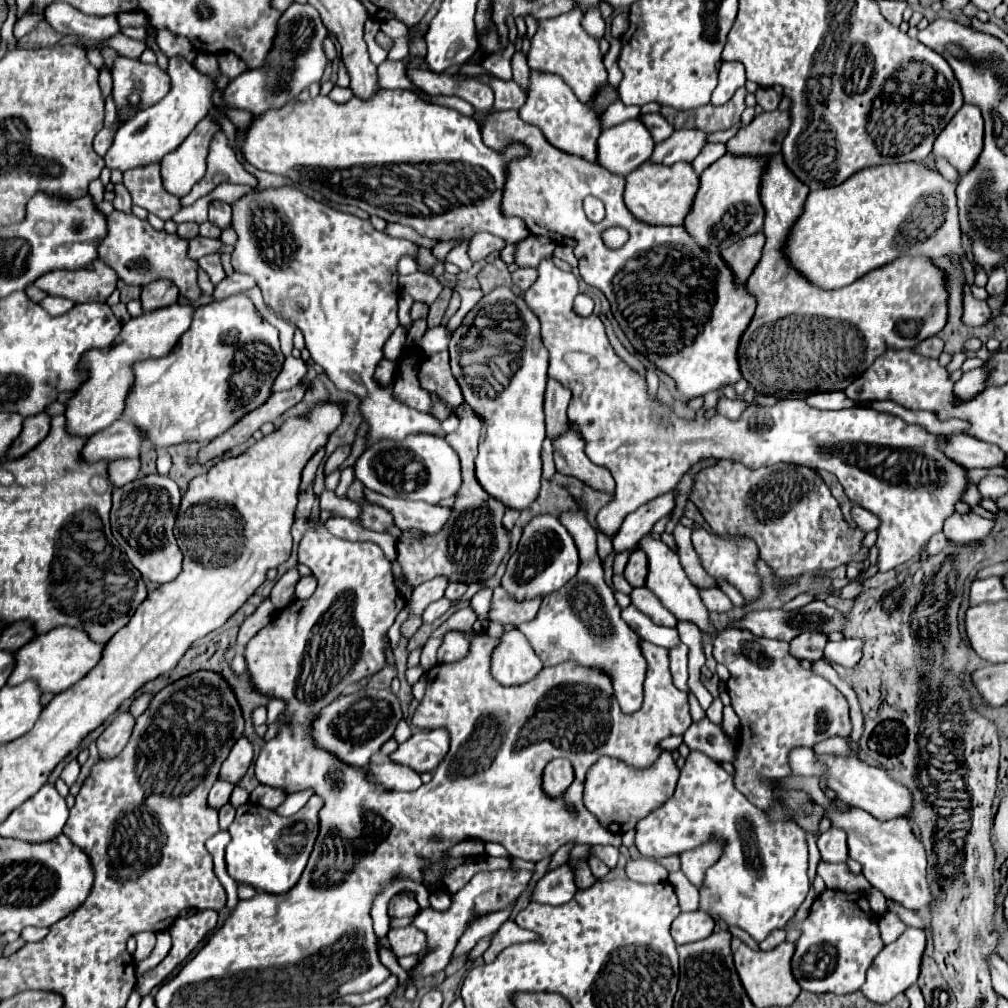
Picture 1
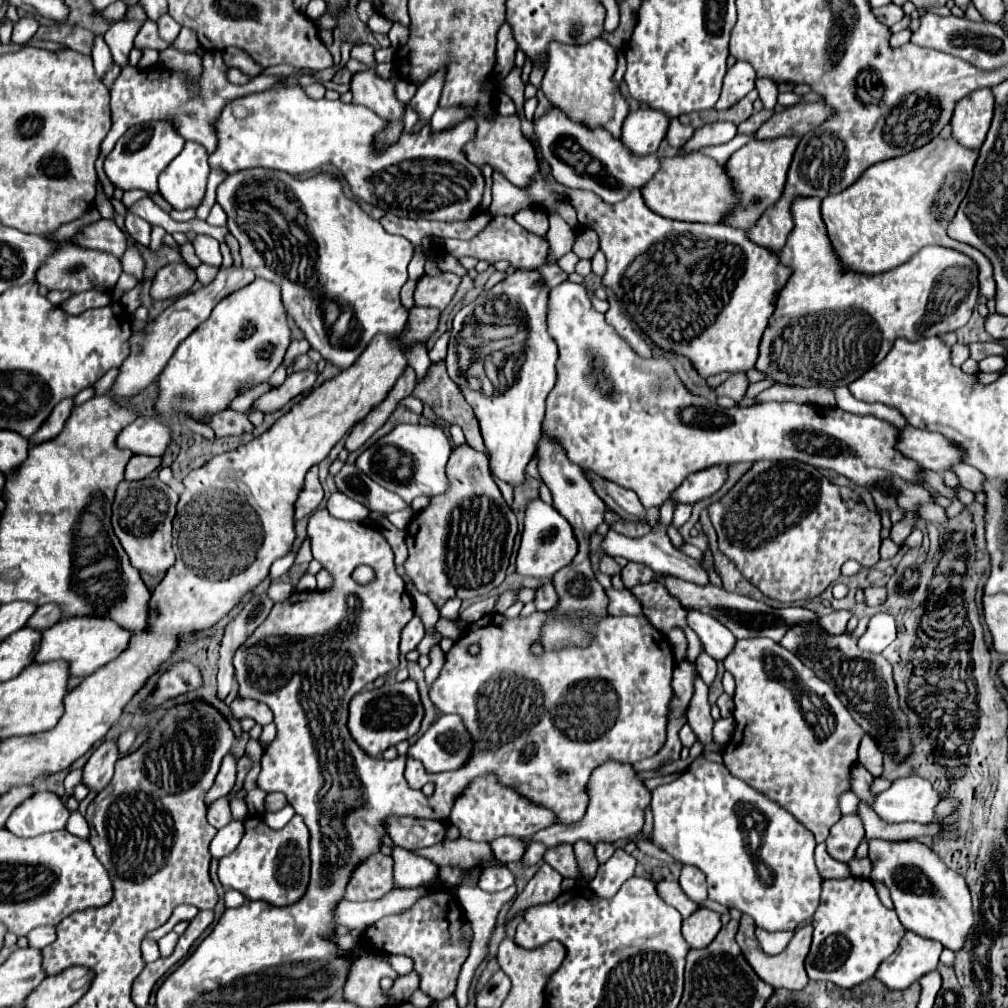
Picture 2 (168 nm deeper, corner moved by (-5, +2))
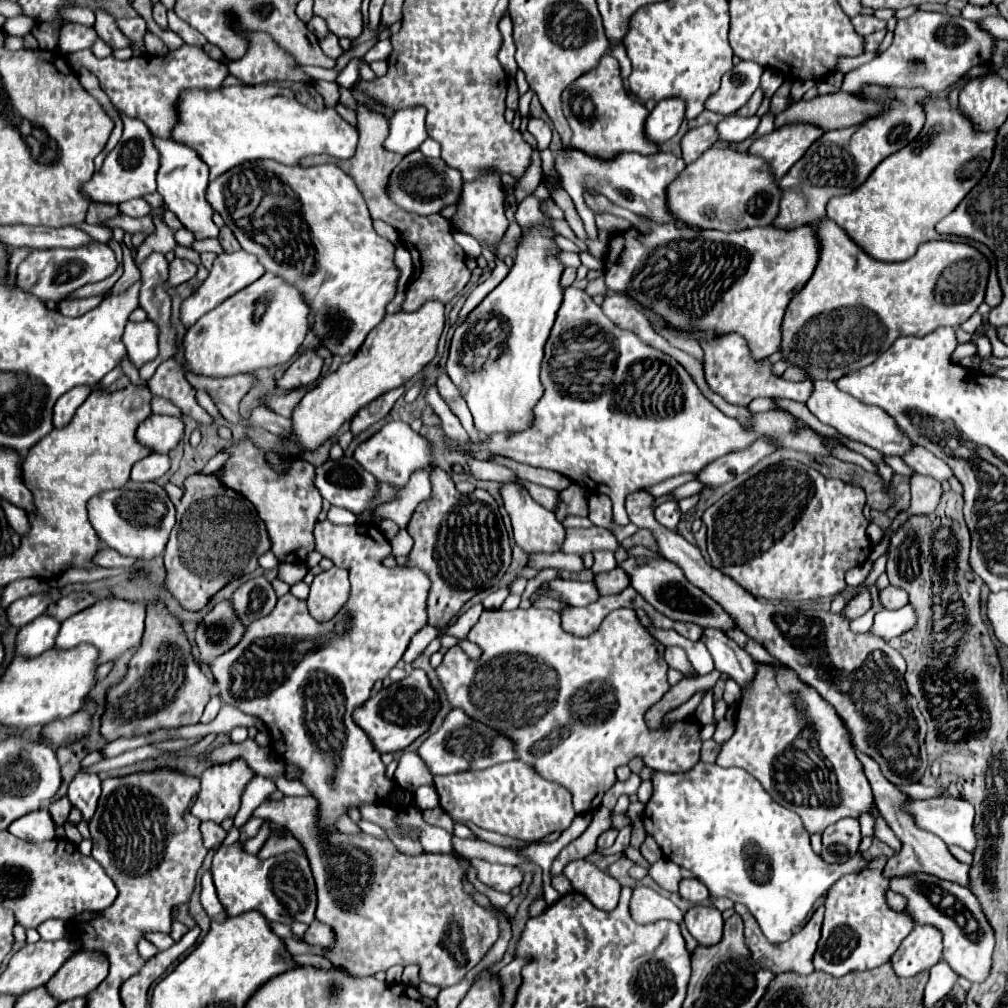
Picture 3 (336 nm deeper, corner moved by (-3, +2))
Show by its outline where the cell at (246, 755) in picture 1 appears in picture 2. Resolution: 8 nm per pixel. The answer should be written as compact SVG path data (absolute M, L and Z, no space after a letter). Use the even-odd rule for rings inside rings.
M226 756L222 760L220 772L218 772L218 776L214 780L214 786L206 792L206 798L204 798L206 806L210 806L210 802L226 796L232 790L234 782L236 782L236 760L232 756Z

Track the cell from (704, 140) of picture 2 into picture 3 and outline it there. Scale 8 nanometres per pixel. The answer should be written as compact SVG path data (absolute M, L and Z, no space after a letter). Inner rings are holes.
M726 116L720 124L716 124L716 132L720 140L726 142L742 142L746 140L758 126L760 118L752 116L752 118L740 118L740 116Z

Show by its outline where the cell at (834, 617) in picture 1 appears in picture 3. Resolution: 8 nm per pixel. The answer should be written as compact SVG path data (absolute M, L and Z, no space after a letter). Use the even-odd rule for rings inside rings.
M628 556L620 564L620 568L624 568L628 572L628 576L632 578L632 588L636 588L658 612L666 614L668 618L694 622L694 624L698 624L702 628L710 626L710 628L718 628L718 630L726 630L726 632L738 628L734 618L714 598L710 598L698 586L690 584L688 578L684 576L684 572L676 564L672 564L672 562L664 560L664 558L648 560L648 558L632 558L632 556Z

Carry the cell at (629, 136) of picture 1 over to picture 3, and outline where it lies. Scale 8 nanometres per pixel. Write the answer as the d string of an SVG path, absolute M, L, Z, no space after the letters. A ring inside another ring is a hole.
M664 100L654 106L644 124L644 134L656 146L670 140L684 120L684 102L680 100Z

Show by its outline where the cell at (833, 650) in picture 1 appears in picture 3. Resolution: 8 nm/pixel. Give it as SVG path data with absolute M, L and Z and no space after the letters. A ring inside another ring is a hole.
M904 606L900 610L882 610L882 612L878 612L874 616L874 624L872 624L870 632L888 642L890 638L900 636L906 630L910 630L914 624L916 624L916 618L914 618L912 606Z

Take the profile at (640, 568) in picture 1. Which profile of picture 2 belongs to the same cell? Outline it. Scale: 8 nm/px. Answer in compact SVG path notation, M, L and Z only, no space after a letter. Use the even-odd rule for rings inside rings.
M628 562L628 564L622 568L620 576L622 576L622 584L624 584L626 588L632 588L632 586L636 586L636 584L646 584L646 582L650 582L650 580L654 578L654 572L652 572L648 566L644 566L644 564Z

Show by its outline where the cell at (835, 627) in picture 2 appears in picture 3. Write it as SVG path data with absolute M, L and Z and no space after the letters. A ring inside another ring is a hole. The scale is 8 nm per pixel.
M860 592L858 596L854 596L854 598L846 604L846 608L842 610L842 616L844 616L846 620L854 620L854 618L862 616L864 612L868 612L870 606L872 606L870 594L868 594L868 592Z

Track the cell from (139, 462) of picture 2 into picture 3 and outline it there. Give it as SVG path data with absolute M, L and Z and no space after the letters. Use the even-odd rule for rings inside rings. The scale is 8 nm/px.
M150 454L142 460L138 460L132 466L132 480L134 482L148 482L148 480L158 480L164 476L170 468L170 460L166 454Z

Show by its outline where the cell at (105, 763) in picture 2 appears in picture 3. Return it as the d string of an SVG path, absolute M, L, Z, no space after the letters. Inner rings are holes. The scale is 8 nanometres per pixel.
M78 772L74 776L74 780L70 782L68 788L68 800L72 802L72 806L76 806L82 812L84 820L90 820L94 810L96 810L96 802L100 798L100 776L98 774L90 774L90 772Z

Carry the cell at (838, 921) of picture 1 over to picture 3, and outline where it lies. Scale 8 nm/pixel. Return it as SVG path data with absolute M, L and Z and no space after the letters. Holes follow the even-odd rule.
M874 858L868 870L860 874L842 876L826 894L824 900L824 924L822 938L818 940L818 950L814 954L814 970L828 972L836 978L848 972L864 972L878 968L890 960L900 942L910 934L914 922L904 912L894 912L888 908L884 892L888 890L888 880L882 878L882 868L886 858Z

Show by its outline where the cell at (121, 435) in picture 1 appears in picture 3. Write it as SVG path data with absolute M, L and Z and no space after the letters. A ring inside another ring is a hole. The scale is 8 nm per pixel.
M150 414L136 430L136 440L152 452L168 454L182 438L184 424L174 416Z

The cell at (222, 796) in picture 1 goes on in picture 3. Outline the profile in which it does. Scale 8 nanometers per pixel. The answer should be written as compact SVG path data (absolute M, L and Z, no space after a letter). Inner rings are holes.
M202 822L200 824L200 830L202 830L202 838L204 838L204 846L206 848L212 848L214 844L218 844L218 842L222 842L224 838L226 838L226 830L220 826L220 824L216 824L216 822Z

